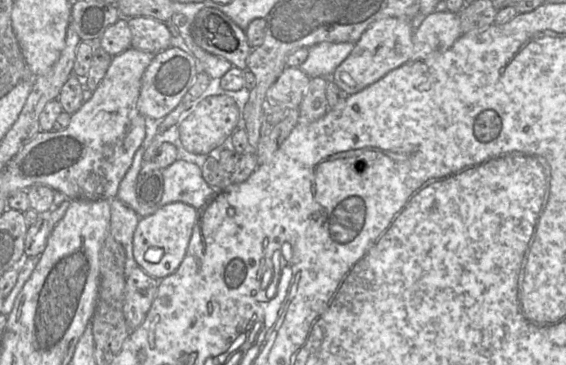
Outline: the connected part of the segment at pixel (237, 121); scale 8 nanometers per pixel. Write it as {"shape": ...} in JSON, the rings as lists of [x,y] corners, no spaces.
{"shape":[[[210,95],[204,98],[178,124],[184,148],[190,153],[205,154],[204,161],[209,157],[207,155],[211,155],[210,152],[220,147],[239,127],[243,127],[243,120],[240,119],[237,101],[226,95]]]}

